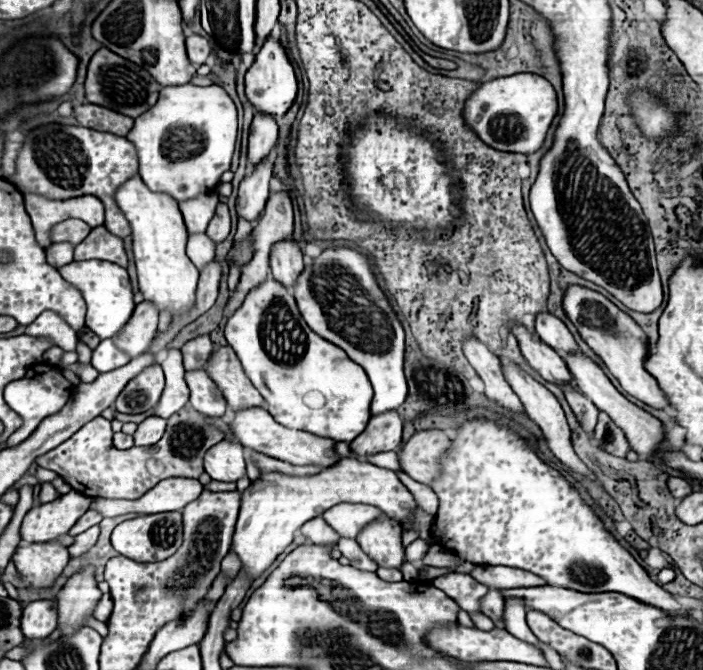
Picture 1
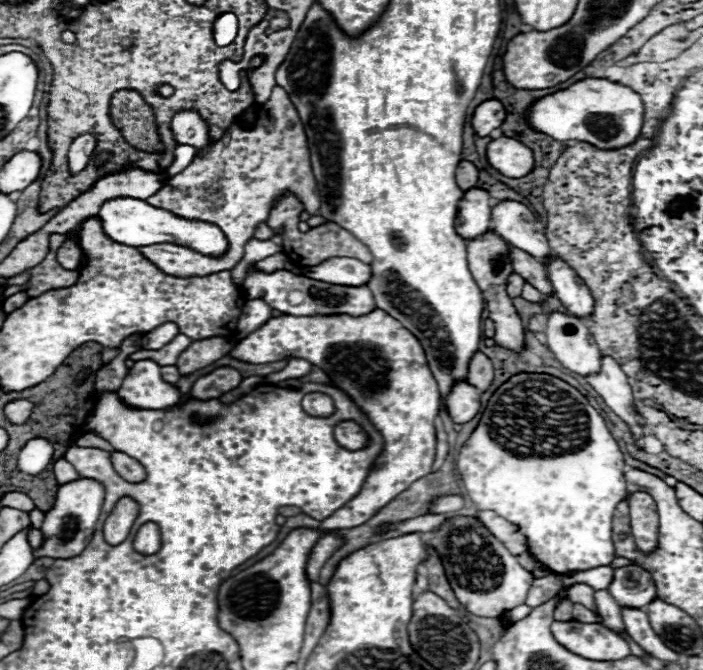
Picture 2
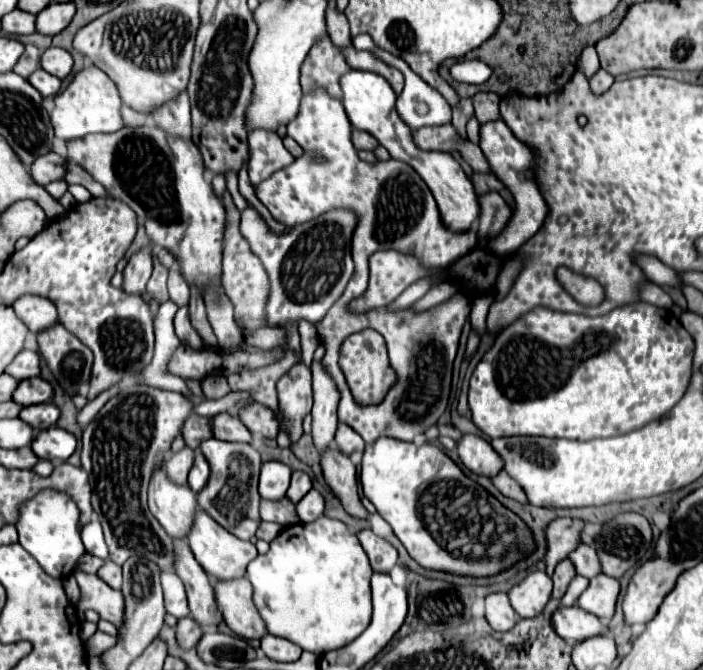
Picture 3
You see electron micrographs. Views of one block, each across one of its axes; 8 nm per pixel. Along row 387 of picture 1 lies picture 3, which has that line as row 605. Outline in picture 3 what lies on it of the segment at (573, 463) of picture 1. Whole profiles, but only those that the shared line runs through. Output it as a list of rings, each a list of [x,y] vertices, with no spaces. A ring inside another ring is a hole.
[[[534,570],[528,572],[526,578],[522,578],[516,586],[508,590],[508,600],[520,618],[530,618],[542,612],[542,608],[550,600],[550,592],[552,592],[550,576],[546,572]]]

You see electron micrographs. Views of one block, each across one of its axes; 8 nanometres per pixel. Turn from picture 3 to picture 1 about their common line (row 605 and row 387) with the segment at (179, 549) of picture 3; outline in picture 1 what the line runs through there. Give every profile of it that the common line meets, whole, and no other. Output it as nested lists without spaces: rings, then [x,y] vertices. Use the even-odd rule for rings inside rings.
[[[204,370],[186,372],[184,378],[190,388],[190,406],[194,410],[198,410],[204,416],[212,416],[212,418],[224,416],[226,400]]]

